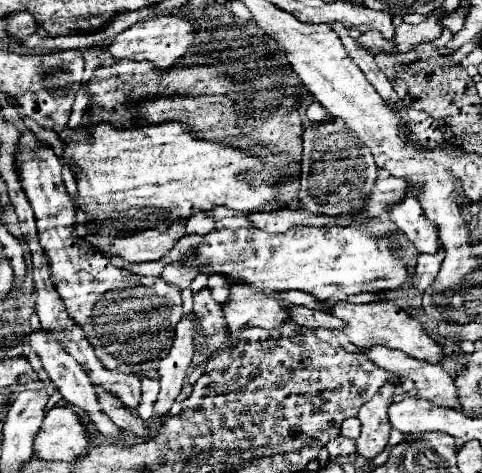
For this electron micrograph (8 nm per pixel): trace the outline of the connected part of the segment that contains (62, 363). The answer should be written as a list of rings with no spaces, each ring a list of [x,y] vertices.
[[[35,331],[35,333],[29,335],[29,345],[31,345],[31,349],[41,357],[47,375],[49,375],[51,381],[57,385],[57,391],[63,395],[63,399],[65,399],[67,403],[71,403],[71,405],[83,409],[83,411],[89,415],[89,419],[91,419],[91,423],[95,425],[95,429],[97,429],[103,437],[117,439],[117,437],[119,437],[119,427],[117,427],[107,415],[103,415],[103,411],[101,411],[101,407],[99,403],[97,403],[95,385],[93,385],[91,379],[87,377],[87,373],[83,371],[83,367],[81,367],[71,355],[67,355],[67,353],[61,349],[61,345],[59,345],[57,339],[53,337],[53,333],[49,333],[49,331]]]

